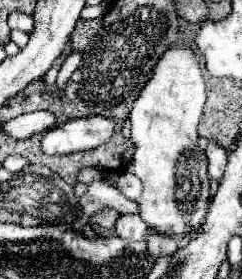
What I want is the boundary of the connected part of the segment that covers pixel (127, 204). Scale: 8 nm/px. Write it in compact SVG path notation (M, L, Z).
M95 180L89 184L85 194L81 196L81 206L83 206L83 217L73 223L73 228L78 232L83 232L89 222L89 216L99 212L101 208L115 208L121 214L131 214L137 212L137 204L127 200L115 186L111 186L107 180Z

